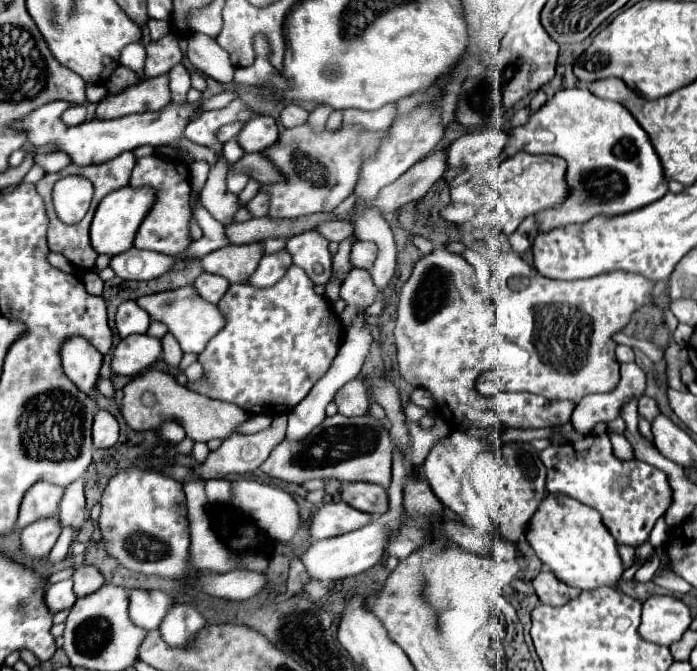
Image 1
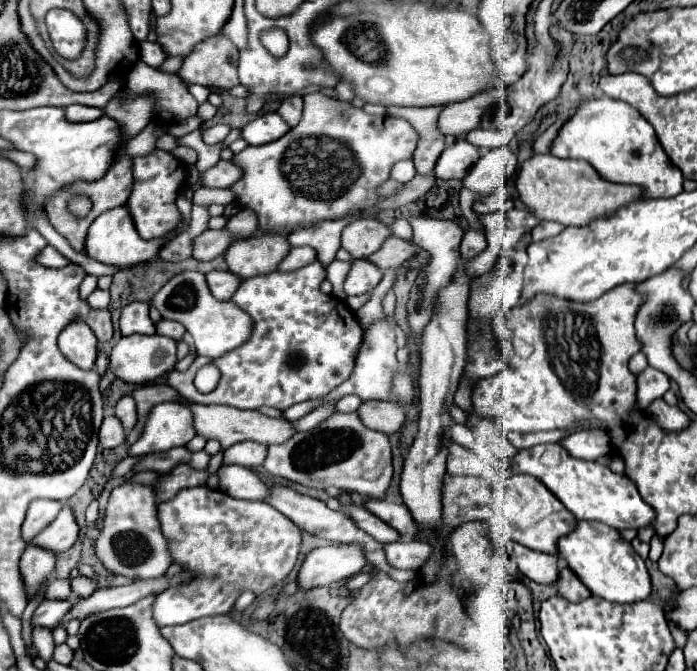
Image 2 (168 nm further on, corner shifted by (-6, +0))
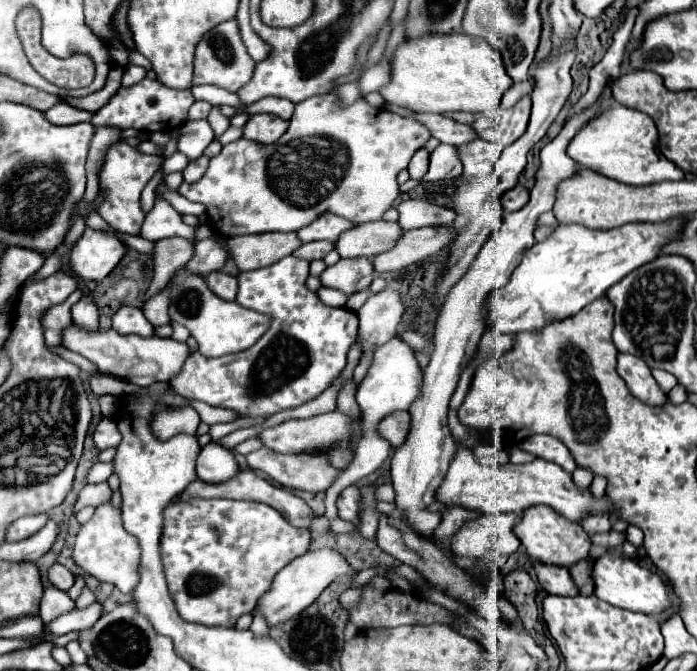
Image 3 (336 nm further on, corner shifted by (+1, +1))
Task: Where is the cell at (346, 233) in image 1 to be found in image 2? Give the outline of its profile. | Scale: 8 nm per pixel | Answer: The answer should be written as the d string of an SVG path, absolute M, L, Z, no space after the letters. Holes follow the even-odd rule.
M359 218L345 226L341 242L353 258L367 258L385 242L387 236L391 236L389 228L377 218Z

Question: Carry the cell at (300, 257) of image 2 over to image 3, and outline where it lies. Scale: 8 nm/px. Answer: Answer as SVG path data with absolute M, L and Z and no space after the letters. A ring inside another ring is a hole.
M314 241L314 243L304 243L294 251L296 257L312 261L312 259L324 259L326 253L330 253L336 245L332 241Z

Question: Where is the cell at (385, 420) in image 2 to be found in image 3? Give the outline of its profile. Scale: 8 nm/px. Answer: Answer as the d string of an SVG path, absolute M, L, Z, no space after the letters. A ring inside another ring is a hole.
M400 411L400 413L394 413L390 417L386 417L380 425L378 425L378 433L388 439L392 443L392 447L398 447L398 445L404 445L406 437L408 437L408 431L410 431L410 413L406 411Z

